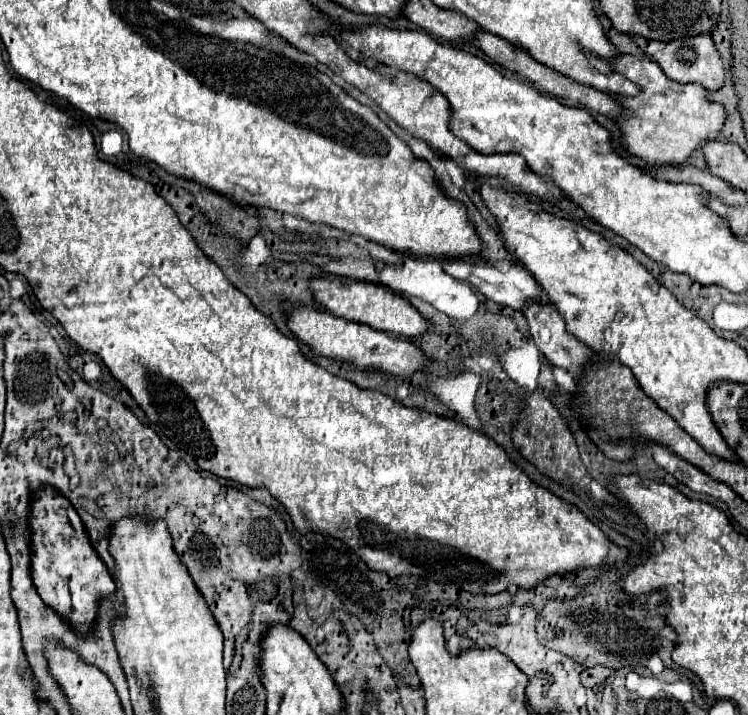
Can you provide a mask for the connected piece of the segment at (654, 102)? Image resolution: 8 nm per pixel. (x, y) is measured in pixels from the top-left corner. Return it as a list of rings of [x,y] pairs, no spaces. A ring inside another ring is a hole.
[[[621,55],[613,63],[603,63],[601,59],[593,59],[597,69],[603,71],[619,71],[629,81],[641,87],[637,97],[617,97],[619,103],[627,103],[631,111],[635,111],[635,119],[627,119],[627,123],[619,123],[623,133],[623,145],[629,153],[641,157],[647,165],[683,165],[695,149],[703,147],[703,143],[717,137],[727,123],[727,111],[721,103],[715,103],[707,97],[707,91],[699,85],[683,85],[667,79],[661,67],[651,59],[637,59],[633,55]]]

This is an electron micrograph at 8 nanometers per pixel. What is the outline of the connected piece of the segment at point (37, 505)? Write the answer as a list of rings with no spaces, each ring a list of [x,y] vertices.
[[[39,491],[31,503],[31,577],[37,593],[79,637],[95,631],[101,599],[115,593],[115,581],[93,549],[75,507],[57,491]]]

